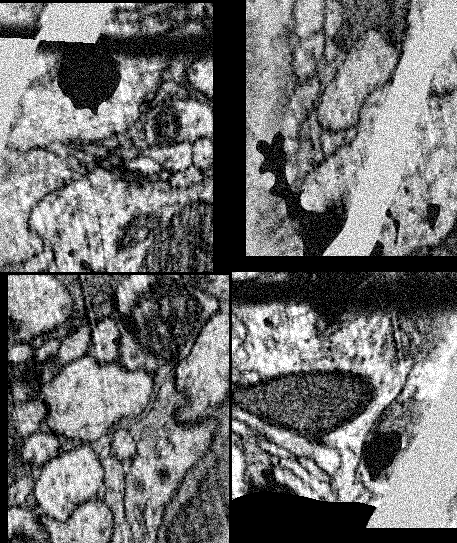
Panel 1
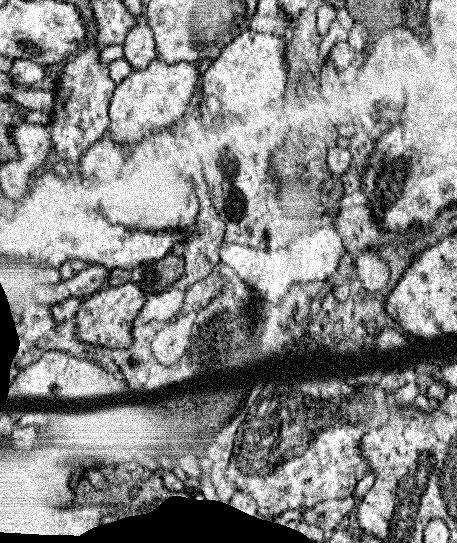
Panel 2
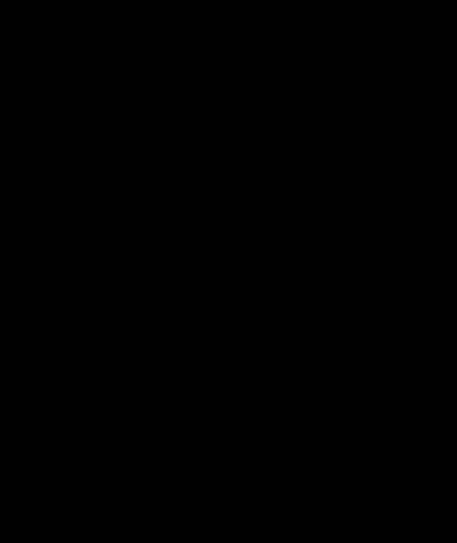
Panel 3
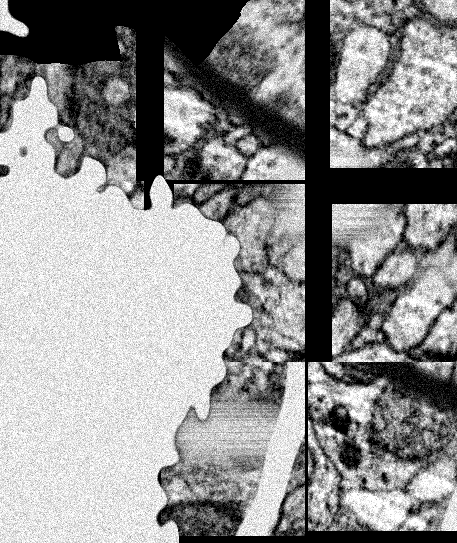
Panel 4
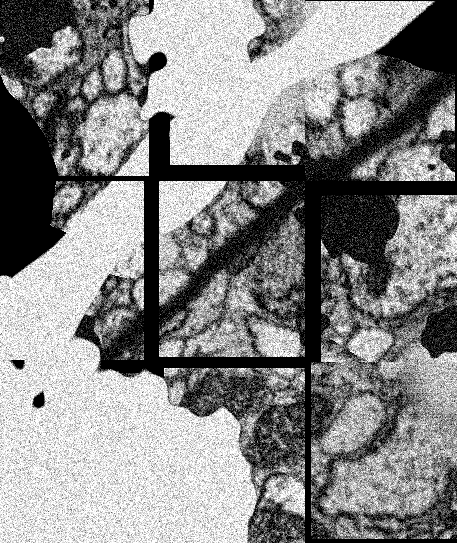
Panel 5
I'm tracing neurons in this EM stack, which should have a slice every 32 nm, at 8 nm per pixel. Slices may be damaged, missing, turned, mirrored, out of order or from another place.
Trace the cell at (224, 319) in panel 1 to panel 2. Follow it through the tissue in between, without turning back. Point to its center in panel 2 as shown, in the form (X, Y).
(249, 80)

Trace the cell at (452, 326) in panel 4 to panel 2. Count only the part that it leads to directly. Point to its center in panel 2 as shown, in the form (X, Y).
(178, 209)

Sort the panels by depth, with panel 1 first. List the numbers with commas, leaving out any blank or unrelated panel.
1, 5, 4, 2

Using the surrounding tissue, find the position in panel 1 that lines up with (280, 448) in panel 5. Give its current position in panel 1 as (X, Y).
(426, 327)

